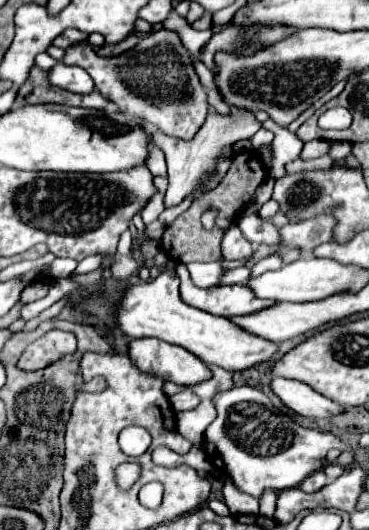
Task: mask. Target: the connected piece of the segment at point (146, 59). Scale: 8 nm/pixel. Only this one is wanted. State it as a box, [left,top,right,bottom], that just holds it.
[62,29,206,139]

